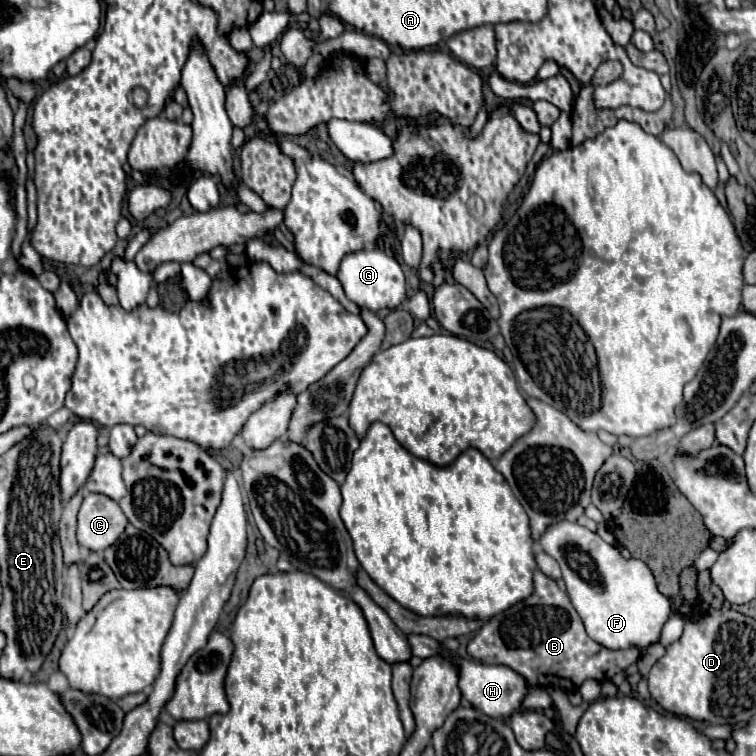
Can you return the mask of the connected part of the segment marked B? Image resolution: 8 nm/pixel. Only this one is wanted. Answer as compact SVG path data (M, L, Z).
M540 570L534 574L534 592L506 612L488 620L468 644L468 654L486 664L504 664L524 676L530 686L556 686L572 692L584 680L606 682L626 670L640 656L638 648L610 650L594 642L568 600L568 594Z

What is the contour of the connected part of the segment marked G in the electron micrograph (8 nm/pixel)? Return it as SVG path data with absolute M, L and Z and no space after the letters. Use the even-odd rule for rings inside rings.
M364 248L360 252L352 252L344 256L336 278L340 280L346 296L358 304L360 308L368 308L372 312L378 310L394 310L406 300L406 284L404 284L404 272L396 258L386 256L380 248Z

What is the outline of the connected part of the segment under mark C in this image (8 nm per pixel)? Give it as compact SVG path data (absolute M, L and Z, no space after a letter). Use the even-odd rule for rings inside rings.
M88 492L84 496L80 512L78 512L78 544L88 548L90 552L104 552L120 538L126 524L128 524L128 518L122 514L118 502L110 500L108 496Z

